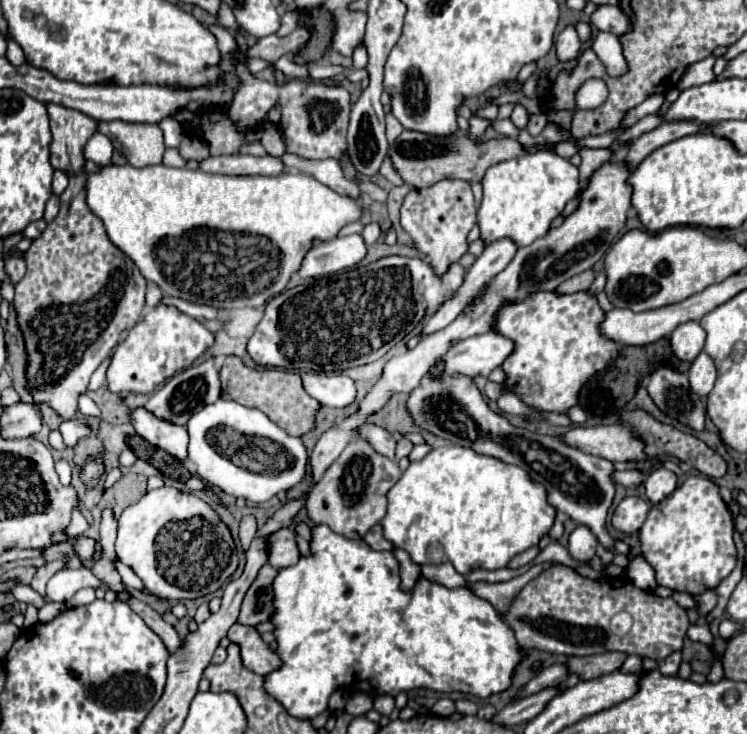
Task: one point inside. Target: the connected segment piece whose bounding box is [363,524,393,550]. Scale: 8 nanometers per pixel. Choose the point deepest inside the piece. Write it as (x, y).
(374, 538)

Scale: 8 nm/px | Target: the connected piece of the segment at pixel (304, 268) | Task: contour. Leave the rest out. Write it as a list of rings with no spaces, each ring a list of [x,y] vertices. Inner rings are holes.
[[[359,234],[335,236],[331,240],[313,240],[297,274],[301,278],[335,274],[361,262],[365,254],[367,248]]]

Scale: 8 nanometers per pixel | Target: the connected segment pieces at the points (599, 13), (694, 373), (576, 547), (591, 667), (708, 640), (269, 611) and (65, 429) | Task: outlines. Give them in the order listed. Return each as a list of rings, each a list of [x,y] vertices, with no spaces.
[[[599,4],[595,8],[595,12],[591,14],[591,24],[597,30],[613,32],[617,36],[623,34],[623,30],[627,30],[627,26],[629,26],[623,10],[619,6],[611,6],[611,4]]]
[[[701,352],[689,370],[689,382],[691,382],[691,390],[695,390],[699,396],[707,396],[713,390],[717,378],[717,370],[715,370],[715,362],[707,352]]]
[[[577,526],[569,536],[567,550],[575,560],[591,560],[597,550],[597,538],[587,526]]]
[[[605,652],[605,654],[595,654],[595,656],[583,656],[583,658],[569,658],[571,672],[579,674],[581,680],[591,680],[603,674],[611,674],[621,668],[625,662],[627,654],[623,652]]]
[[[690,625],[687,636],[691,640],[705,643],[711,648],[713,636],[707,625]]]
[[[269,564],[263,566],[263,570],[259,572],[259,576],[255,578],[255,582],[251,584],[251,588],[245,594],[237,624],[255,628],[257,624],[263,624],[273,618],[275,606],[273,606],[271,590],[273,590],[275,576],[277,576],[277,570],[273,566],[269,566]]]
[[[73,418],[73,420],[63,420],[59,426],[65,446],[73,446],[75,442],[79,442],[81,438],[89,438],[95,430],[93,426],[85,420],[85,418]]]

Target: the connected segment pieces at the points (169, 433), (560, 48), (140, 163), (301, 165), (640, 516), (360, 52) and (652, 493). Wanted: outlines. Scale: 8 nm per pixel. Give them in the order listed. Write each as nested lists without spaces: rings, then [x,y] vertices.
[[[143,406],[135,408],[131,412],[131,424],[133,424],[135,432],[139,436],[143,436],[147,442],[151,442],[153,446],[169,452],[171,456],[175,456],[181,462],[187,458],[187,430],[185,430],[185,426],[161,420],[155,414],[151,414],[149,410],[145,410]]]
[[[569,24],[555,40],[555,48],[557,48],[557,58],[561,62],[567,62],[567,60],[573,60],[579,56],[581,52],[581,40],[577,36],[577,30],[573,24]]]
[[[99,122],[97,130],[113,142],[127,162],[135,168],[161,164],[165,144],[157,124],[129,124],[129,122]]]
[[[285,152],[281,156],[281,162],[287,166],[287,170],[299,170],[299,172],[311,174],[321,184],[329,186],[331,190],[335,190],[335,192],[339,192],[343,196],[357,198],[357,200],[363,198],[359,186],[343,176],[339,162],[333,160],[333,158],[327,158],[327,160],[303,160],[303,158],[295,156],[295,154]]]
[[[627,496],[621,500],[621,504],[617,506],[617,510],[613,512],[613,526],[621,532],[633,534],[641,528],[641,524],[645,522],[649,512],[649,506],[643,498],[639,496]]]
[[[364,44],[357,46],[357,50],[354,50],[353,55],[353,65],[357,70],[361,68],[367,68],[367,50]]]
[[[657,468],[649,474],[647,482],[645,482],[645,492],[647,492],[647,498],[657,504],[661,502],[663,498],[667,498],[673,490],[677,488],[677,476],[667,470],[667,468]]]

